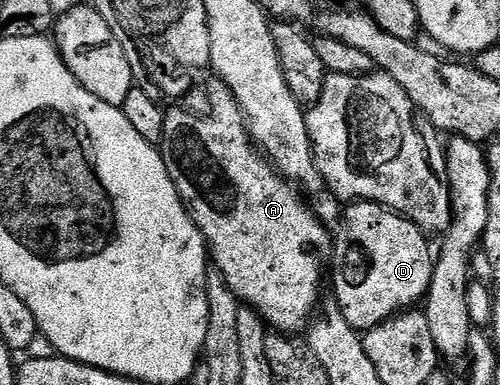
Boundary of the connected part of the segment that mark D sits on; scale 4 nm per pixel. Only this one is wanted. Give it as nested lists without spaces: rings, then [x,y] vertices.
[[[355,201],[343,215],[343,224],[333,235],[333,266],[329,271],[329,279],[335,282],[334,302],[339,305],[339,312],[360,333],[371,331],[387,319],[392,319],[426,296],[431,288],[431,269],[433,266],[433,247],[427,244],[428,236],[416,223],[398,215],[380,203]]]

